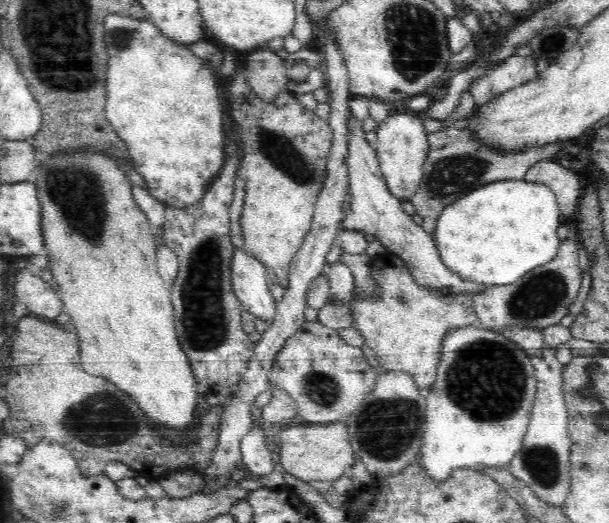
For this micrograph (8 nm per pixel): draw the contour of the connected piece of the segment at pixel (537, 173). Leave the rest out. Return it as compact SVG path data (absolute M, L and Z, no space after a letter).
M554 160L536 162L523 178L526 182L545 184L556 195L559 213L563 222L576 213L580 199L580 180L574 170L562 167Z

